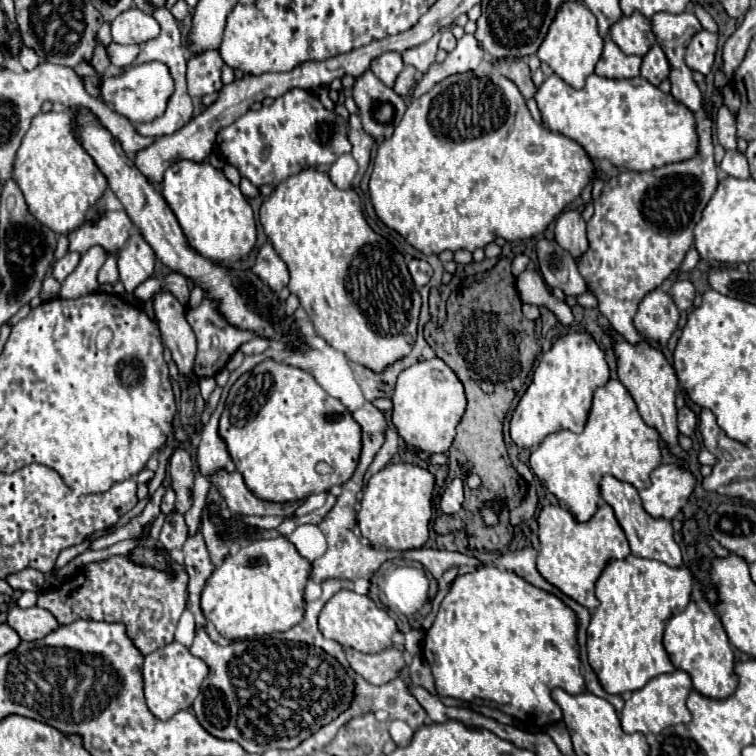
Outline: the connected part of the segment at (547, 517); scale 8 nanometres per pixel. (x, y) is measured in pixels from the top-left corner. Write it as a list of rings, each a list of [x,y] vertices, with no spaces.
[[[600,503],[592,519],[586,523],[580,523],[574,519],[574,515],[566,507],[548,505],[540,511],[538,525],[540,525],[538,571],[542,573],[546,581],[550,581],[562,593],[566,593],[580,605],[594,611],[598,607],[598,599],[594,595],[594,583],[600,577],[602,569],[606,567],[610,559],[624,559],[630,555],[628,539],[614,515],[614,509],[606,503]]]

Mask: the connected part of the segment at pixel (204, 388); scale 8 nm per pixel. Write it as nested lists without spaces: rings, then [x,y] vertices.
[[[204,377],[204,379],[198,381],[198,385],[200,385],[200,393],[202,393],[202,399],[204,399],[204,405],[208,405],[208,397],[216,387],[216,379],[214,377]]]

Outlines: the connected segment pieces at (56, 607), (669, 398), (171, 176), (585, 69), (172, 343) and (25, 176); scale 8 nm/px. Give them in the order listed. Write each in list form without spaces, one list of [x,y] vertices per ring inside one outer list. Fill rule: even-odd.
[[[128,555],[110,557],[104,563],[90,563],[76,577],[64,581],[60,589],[40,593],[38,607],[48,609],[60,625],[74,623],[76,619],[94,619],[108,623],[124,623],[130,639],[142,655],[150,655],[156,649],[174,641],[178,619],[186,607],[188,575],[182,565],[170,561],[172,575],[142,567],[130,561]]]
[[[608,331],[608,335],[612,337],[612,345],[614,345],[614,355],[616,355],[616,363],[618,363],[618,379],[626,385],[626,389],[632,393],[638,411],[642,415],[642,419],[650,425],[656,427],[656,431],[660,433],[660,437],[670,445],[670,451],[678,457],[686,457],[686,453],[680,449],[678,445],[678,427],[676,427],[676,389],[678,389],[678,379],[676,373],[670,365],[670,361],[666,359],[666,355],[652,347],[646,339],[642,339],[640,343],[632,345],[628,343],[620,333],[616,331]]]
[[[180,159],[166,169],[164,179],[162,179],[162,195],[164,195],[166,203],[170,205],[170,209],[174,211],[190,247],[196,249],[202,257],[212,259],[212,261],[236,261],[236,259],[246,257],[254,249],[256,223],[254,223],[252,207],[248,205],[248,201],[244,199],[240,189],[226,179],[222,169],[212,167],[208,161],[196,163],[196,161]]]
[[[566,1],[558,7],[536,55],[540,57],[540,61],[548,63],[552,71],[558,77],[562,77],[568,85],[572,85],[574,89],[582,89],[586,77],[594,73],[594,65],[602,55],[602,45],[604,45],[604,39],[598,33],[598,25],[590,9],[586,9],[582,1]]]
[[[160,291],[154,297],[154,311],[162,341],[172,351],[172,359],[178,365],[178,371],[194,381],[196,337],[184,317],[184,307],[168,291]]]
[[[70,111],[38,113],[32,119],[16,151],[12,175],[24,193],[28,211],[58,235],[68,235],[80,227],[108,187],[106,177],[74,135]]]

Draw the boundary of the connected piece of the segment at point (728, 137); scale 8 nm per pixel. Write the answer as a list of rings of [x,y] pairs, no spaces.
[[[725,105],[716,112],[715,127],[718,143],[724,149],[736,149],[736,118]]]

